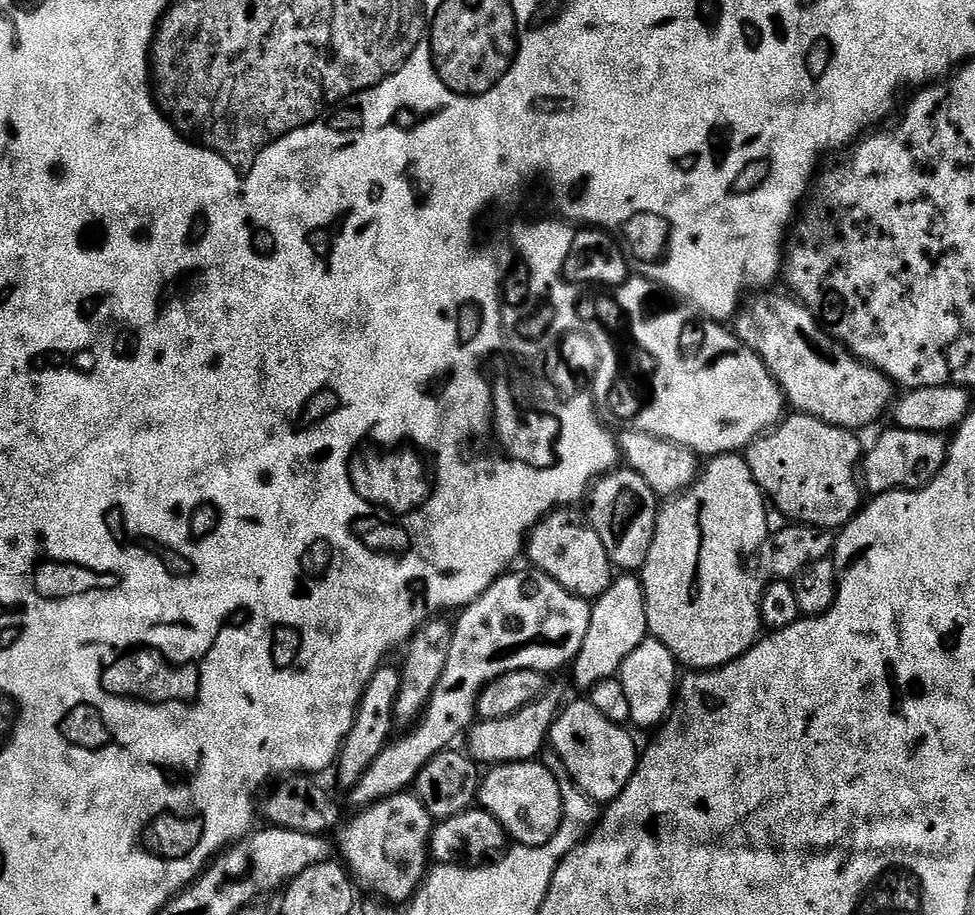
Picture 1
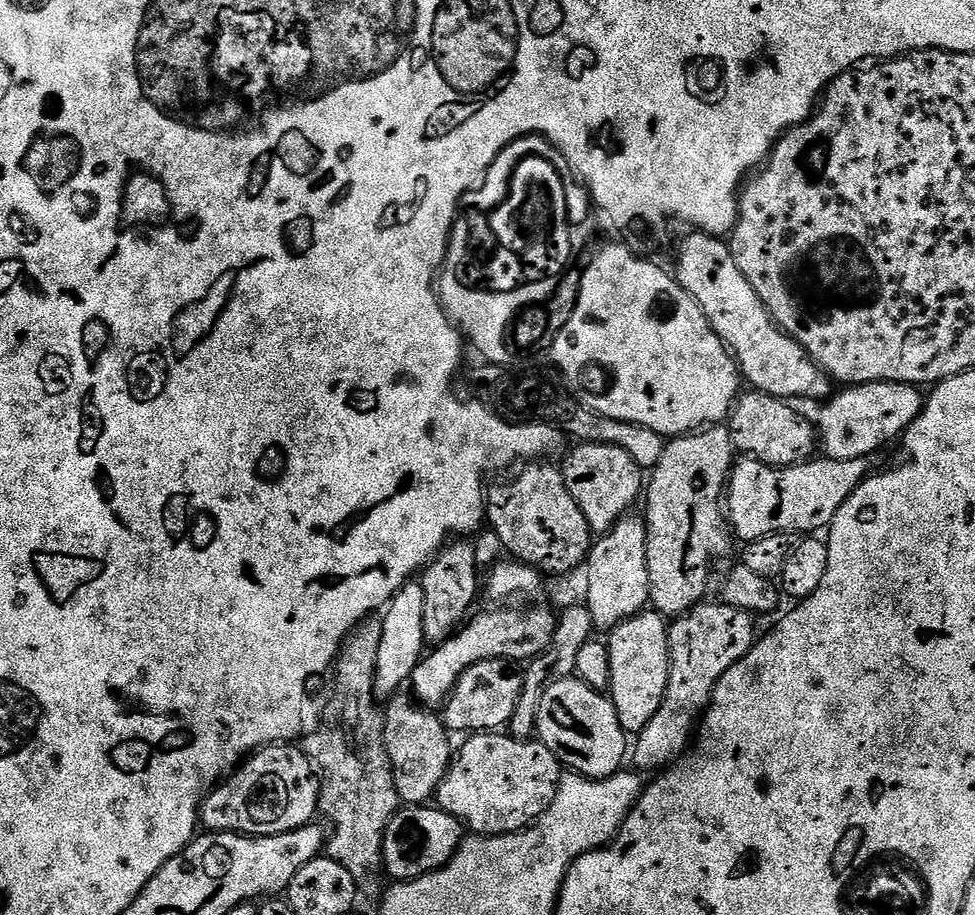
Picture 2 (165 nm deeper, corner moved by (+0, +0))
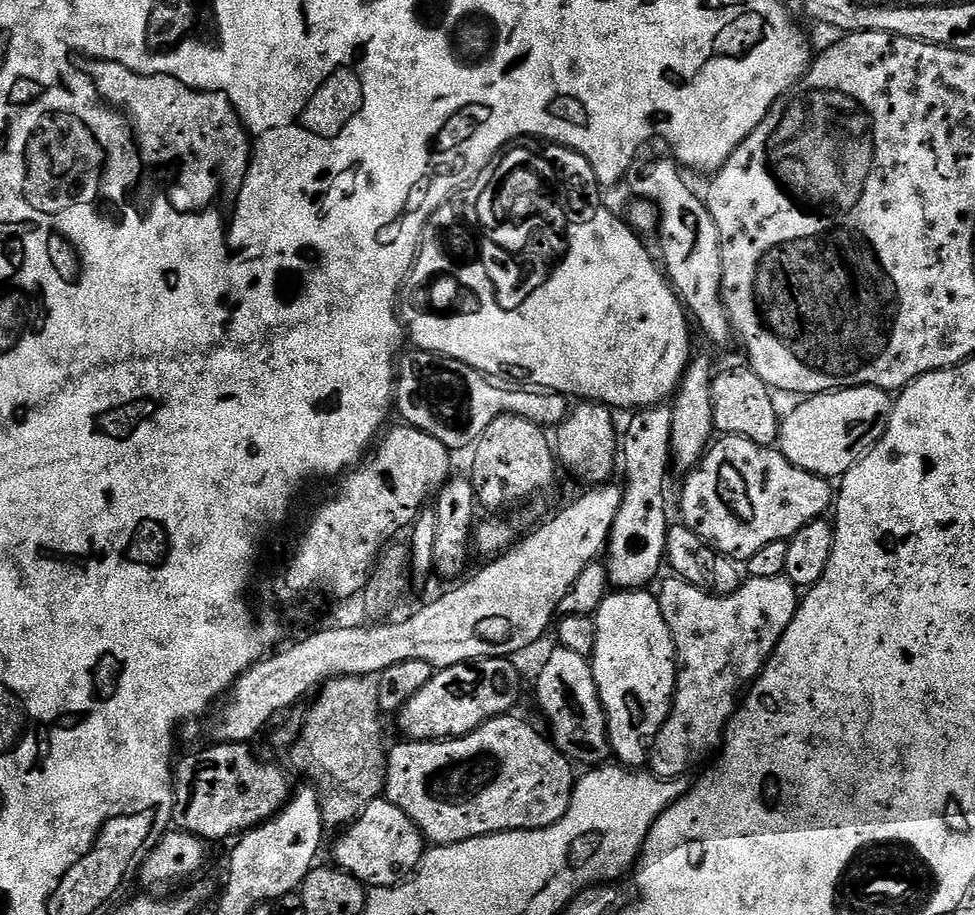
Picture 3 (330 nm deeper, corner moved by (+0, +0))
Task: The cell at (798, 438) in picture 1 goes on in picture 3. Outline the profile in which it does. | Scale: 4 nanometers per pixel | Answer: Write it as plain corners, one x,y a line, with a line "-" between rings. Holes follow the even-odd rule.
743,367
736,368
733,372
717,371
713,375
712,401
716,432
725,436
750,438
750,442
758,442
765,446
775,445
780,434
781,417
776,416
776,404
772,401
773,393
751,367

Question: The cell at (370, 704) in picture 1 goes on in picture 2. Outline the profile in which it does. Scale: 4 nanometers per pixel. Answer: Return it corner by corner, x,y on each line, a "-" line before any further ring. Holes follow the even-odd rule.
419,582
405,584
403,590
383,609
380,625
382,642
378,642
378,666
374,672
374,695
387,702
411,681
414,670
426,655
422,621
426,618
426,594

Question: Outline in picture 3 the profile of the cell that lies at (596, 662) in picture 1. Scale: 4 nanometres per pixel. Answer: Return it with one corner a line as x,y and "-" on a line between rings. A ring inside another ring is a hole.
668,406
641,408
622,432
622,464
628,467
628,484
623,485
624,497
618,510
618,518
614,518
612,533
608,535
606,549
606,567
608,583
616,590
644,590
648,583
660,572
660,564
665,563
668,551
668,500
664,497
664,475
672,464
672,409

